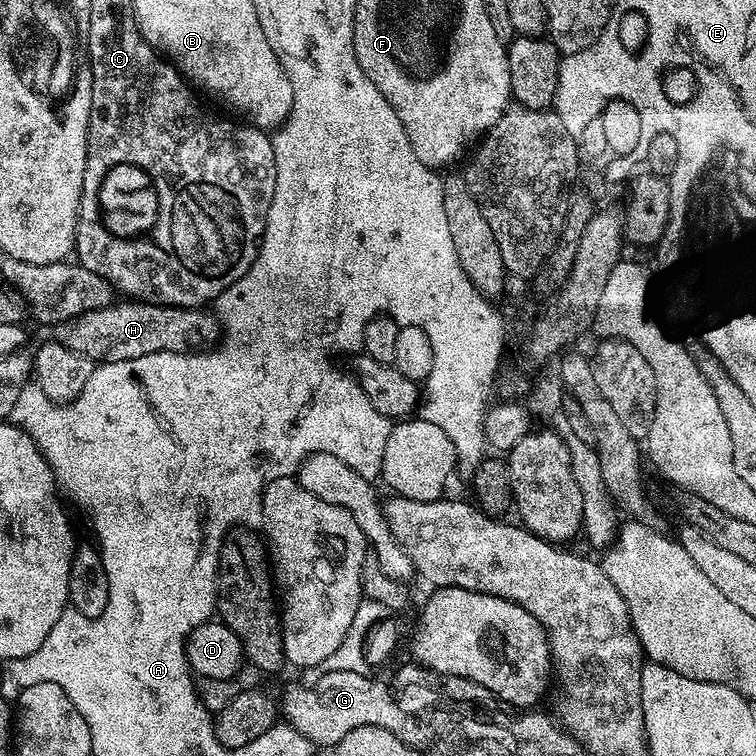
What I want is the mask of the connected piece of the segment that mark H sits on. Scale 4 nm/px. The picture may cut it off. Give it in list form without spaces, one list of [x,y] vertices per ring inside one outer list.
[[[113,302],[73,320],[51,325],[55,343],[90,358],[93,365],[126,362],[159,352],[204,350],[221,339],[220,321],[211,311],[200,308],[172,308],[168,304]]]

